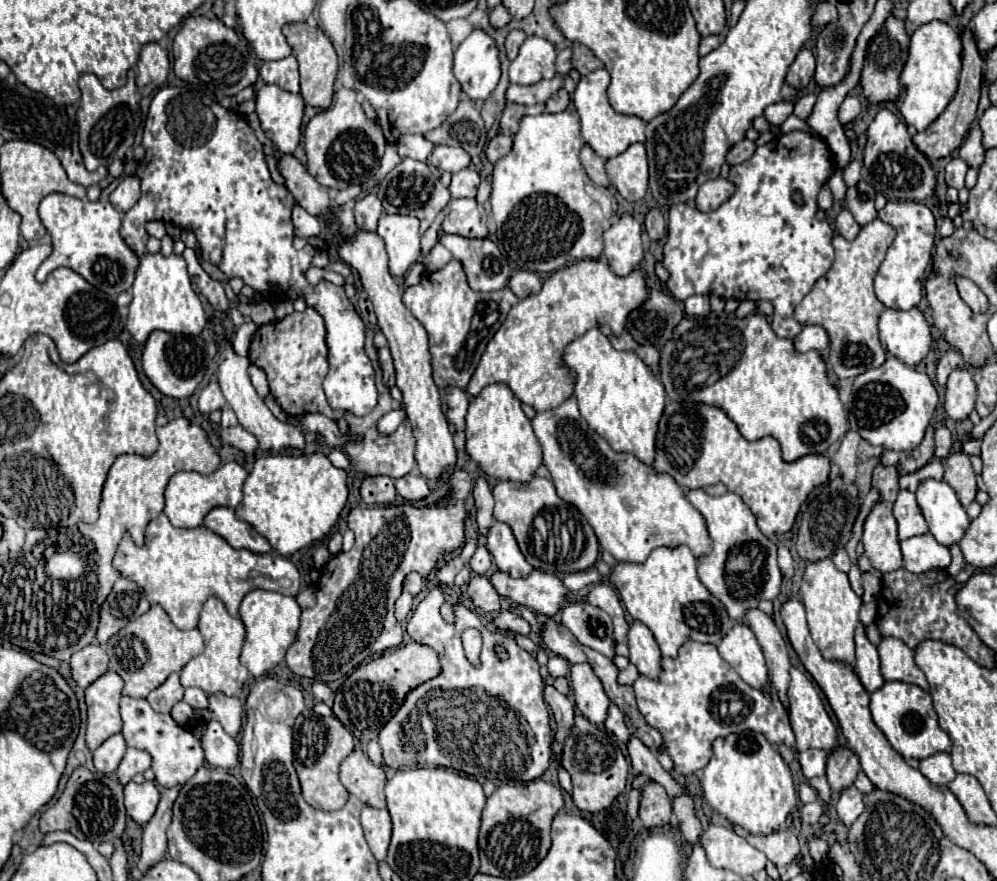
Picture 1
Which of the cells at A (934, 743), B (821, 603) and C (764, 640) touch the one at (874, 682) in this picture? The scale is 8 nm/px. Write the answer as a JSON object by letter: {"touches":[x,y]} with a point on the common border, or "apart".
{"A":{"touches":[878,687]},"B":{"touches":[855,642]},"C":"apart"}

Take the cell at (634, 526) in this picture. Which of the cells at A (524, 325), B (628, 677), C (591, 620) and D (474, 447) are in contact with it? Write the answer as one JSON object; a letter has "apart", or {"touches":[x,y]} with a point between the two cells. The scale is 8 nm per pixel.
{"A":{"touches":[557,406]},"B":"apart","C":"apart","D":{"touches":[537,439]}}

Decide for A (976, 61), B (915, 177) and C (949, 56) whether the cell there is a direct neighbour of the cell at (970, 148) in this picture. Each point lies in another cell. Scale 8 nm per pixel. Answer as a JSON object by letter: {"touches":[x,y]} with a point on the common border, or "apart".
{"A":{"touches":[965,136]},"B":"apart","C":"apart"}

